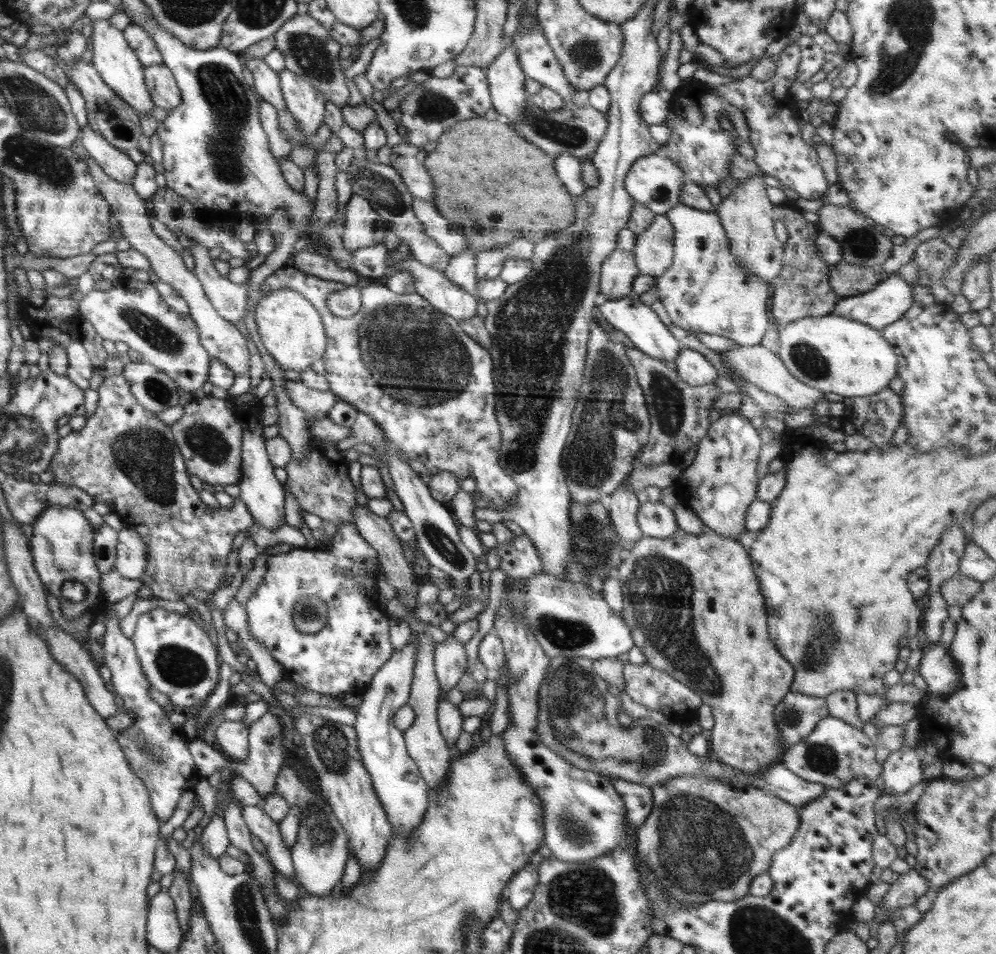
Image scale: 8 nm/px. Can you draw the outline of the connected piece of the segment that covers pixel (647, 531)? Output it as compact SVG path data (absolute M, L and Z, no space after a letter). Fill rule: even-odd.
M662 501L639 505L636 522L643 535L648 537L666 538L678 530L673 509Z

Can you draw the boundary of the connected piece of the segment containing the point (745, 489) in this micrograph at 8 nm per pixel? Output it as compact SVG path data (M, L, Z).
M738 412L722 415L710 425L706 436L697 444L697 455L694 460L686 467L682 467L682 474L673 485L679 502L688 505L708 528L720 535L737 539L739 534L746 532L746 511L748 511L750 503L756 500L759 484L756 466L762 445L758 429L752 425L750 419L743 417Z

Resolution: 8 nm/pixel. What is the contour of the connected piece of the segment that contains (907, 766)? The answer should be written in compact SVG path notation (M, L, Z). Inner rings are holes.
M903 745L900 749L892 751L882 766L884 791L898 795L920 784L923 777L919 760L915 747Z

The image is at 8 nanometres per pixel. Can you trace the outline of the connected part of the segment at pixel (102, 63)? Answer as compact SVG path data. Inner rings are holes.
M93 19L93 21L94 24L90 23L87 28L90 39L89 49L93 54L91 63L97 67L98 74L101 74L105 83L138 113L142 133L150 138L156 133L159 122L152 116L154 102L145 84L144 64L137 57L133 47L129 45L128 39L124 38L122 32L112 26L108 19Z

